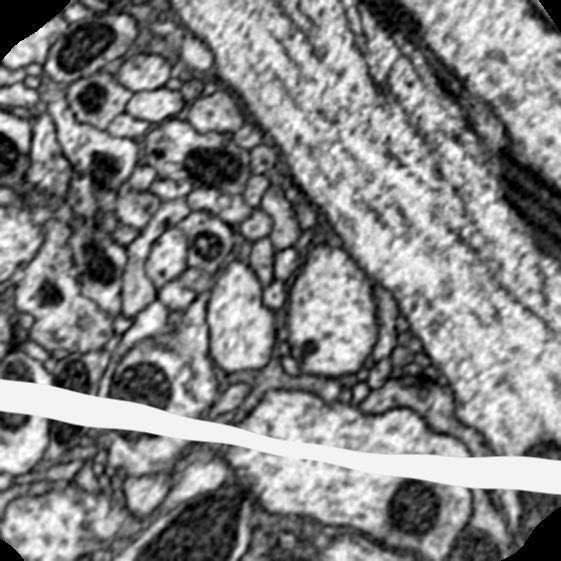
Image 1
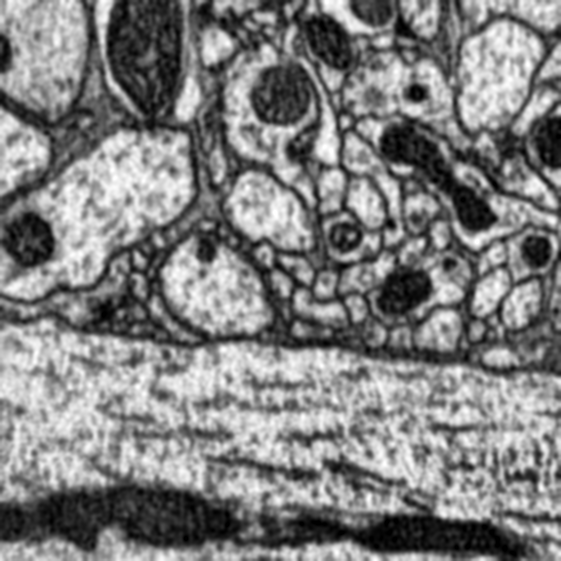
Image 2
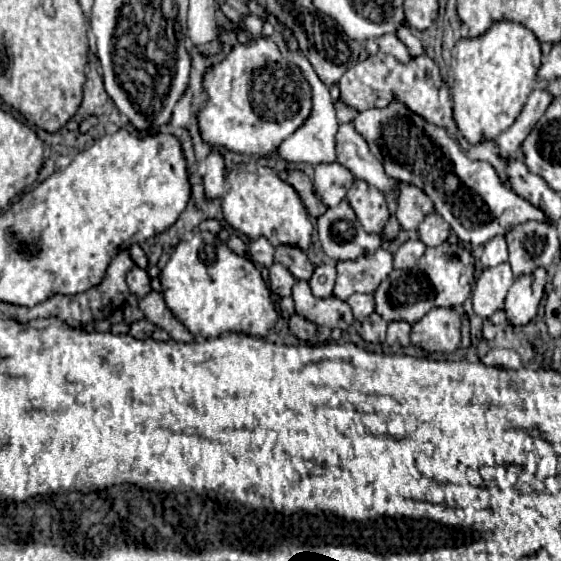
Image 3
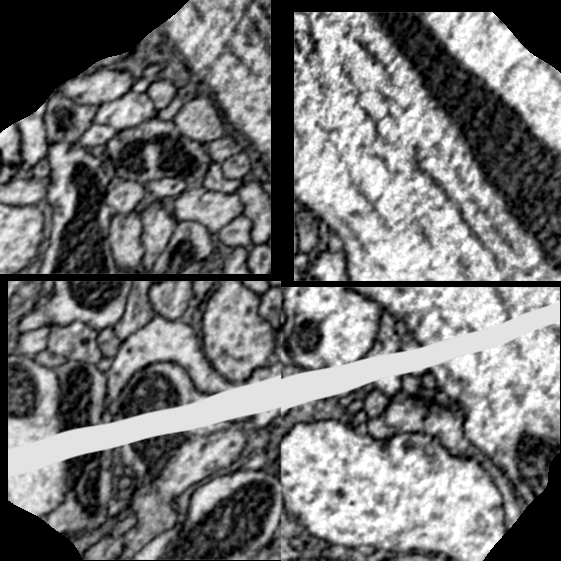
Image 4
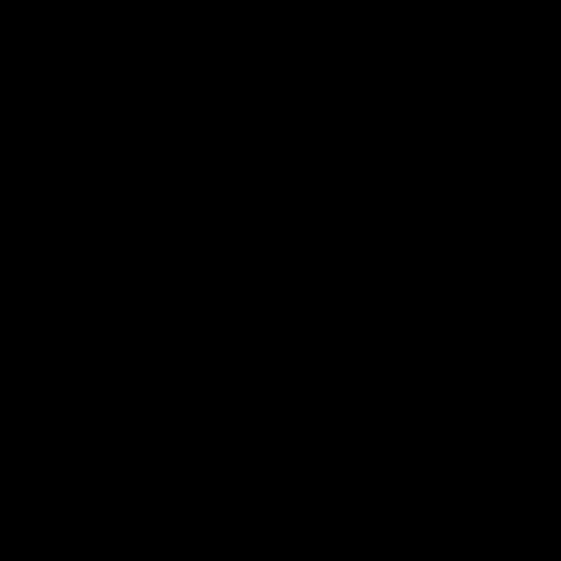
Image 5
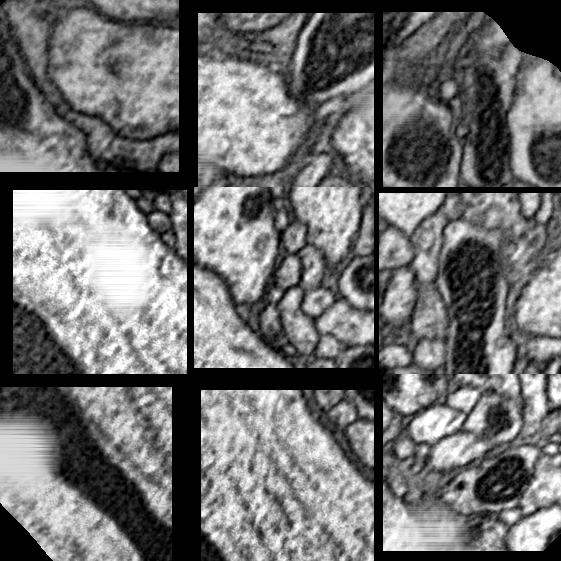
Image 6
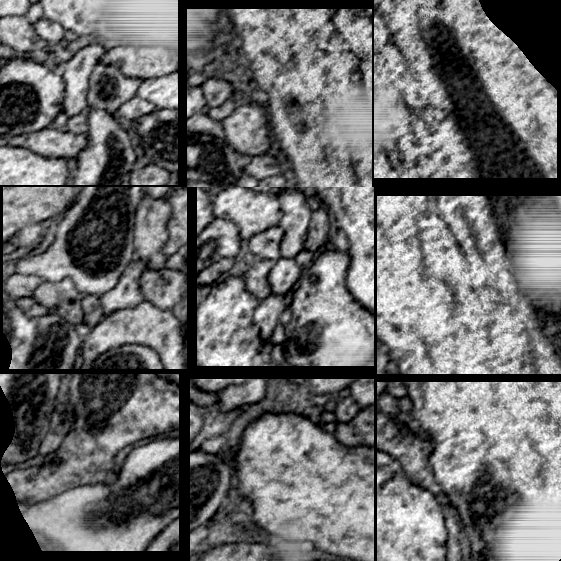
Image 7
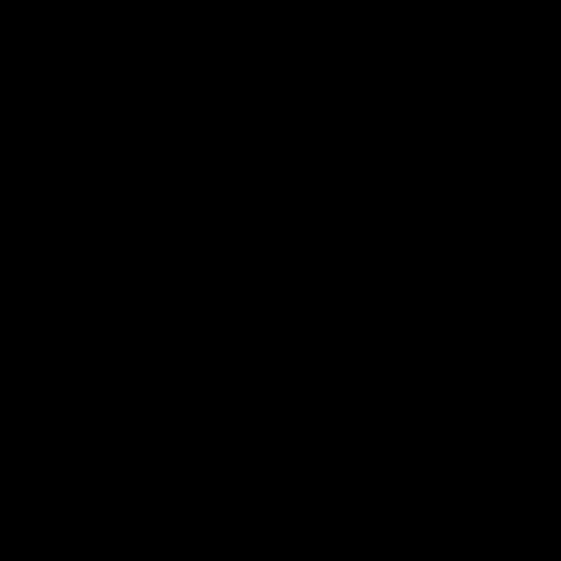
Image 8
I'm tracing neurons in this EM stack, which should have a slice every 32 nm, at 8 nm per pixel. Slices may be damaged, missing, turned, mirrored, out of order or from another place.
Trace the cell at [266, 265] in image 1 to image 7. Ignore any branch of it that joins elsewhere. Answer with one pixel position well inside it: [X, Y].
[255, 280]

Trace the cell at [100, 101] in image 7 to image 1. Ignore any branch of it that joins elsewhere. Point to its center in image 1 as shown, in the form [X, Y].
[98, 99]

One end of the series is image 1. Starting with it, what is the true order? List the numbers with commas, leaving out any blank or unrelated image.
1, 2, 3, 6, 4, 7

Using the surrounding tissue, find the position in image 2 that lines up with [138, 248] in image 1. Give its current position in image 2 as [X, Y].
[392, 186]

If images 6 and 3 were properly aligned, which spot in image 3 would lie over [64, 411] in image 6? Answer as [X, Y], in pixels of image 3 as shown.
[219, 505]

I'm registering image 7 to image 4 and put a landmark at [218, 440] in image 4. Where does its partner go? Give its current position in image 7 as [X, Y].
[164, 401]

